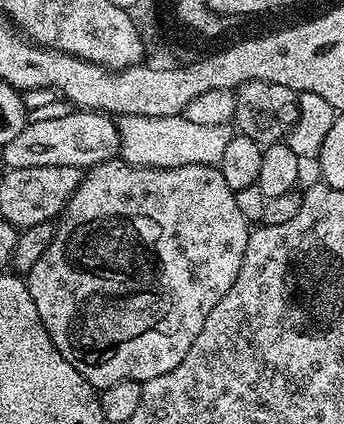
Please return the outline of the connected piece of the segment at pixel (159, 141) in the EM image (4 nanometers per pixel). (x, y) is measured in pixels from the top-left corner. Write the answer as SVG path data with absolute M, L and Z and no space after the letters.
M183 114L166 117L146 115L119 116L119 158L135 167L181 167L182 165L219 164L226 145L230 145L234 131L229 124L197 125Z

